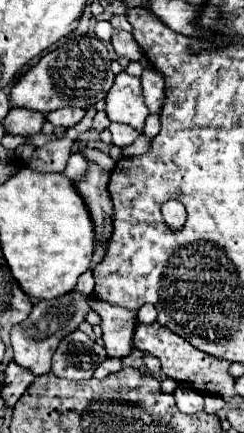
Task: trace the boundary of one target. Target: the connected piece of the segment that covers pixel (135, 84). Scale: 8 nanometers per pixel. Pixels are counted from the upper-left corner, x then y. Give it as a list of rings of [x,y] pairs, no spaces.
[[[121,71],[115,77],[115,83],[107,95],[105,111],[111,121],[125,123],[141,131],[145,117],[149,115],[141,93],[141,81],[127,71]]]

